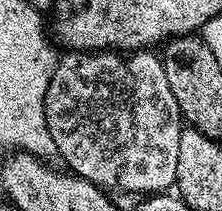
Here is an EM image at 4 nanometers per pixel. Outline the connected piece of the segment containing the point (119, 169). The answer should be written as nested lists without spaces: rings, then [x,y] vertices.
[[[67,51],[58,60],[54,69],[52,81],[45,94],[45,122],[50,131],[53,143],[56,144],[57,155],[67,164],[67,169],[90,183],[96,183],[105,190],[124,190],[126,192],[140,192],[139,194],[163,193],[169,191],[176,184],[177,153],[180,148],[180,136],[184,129],[184,119],[179,112],[176,96],[169,87],[168,76],[164,73],[161,57],[153,51],[133,51],[124,53],[119,51]]]

